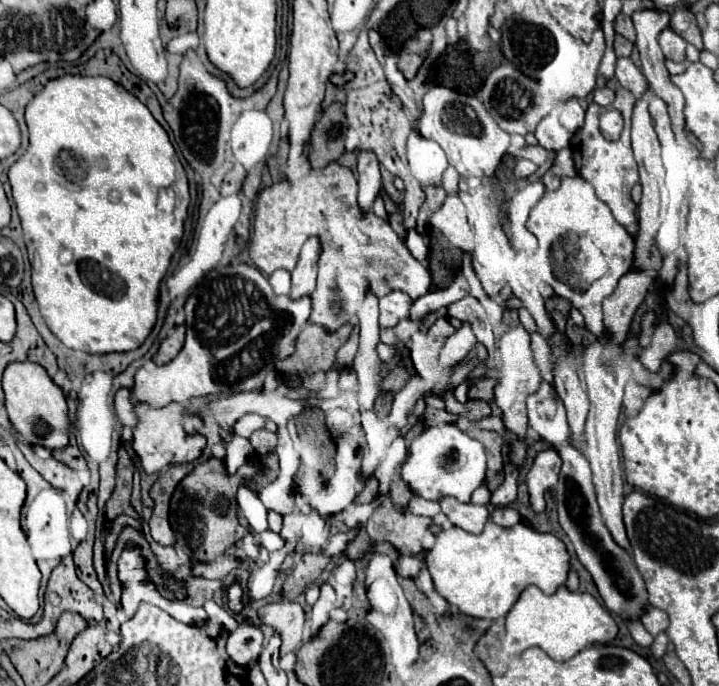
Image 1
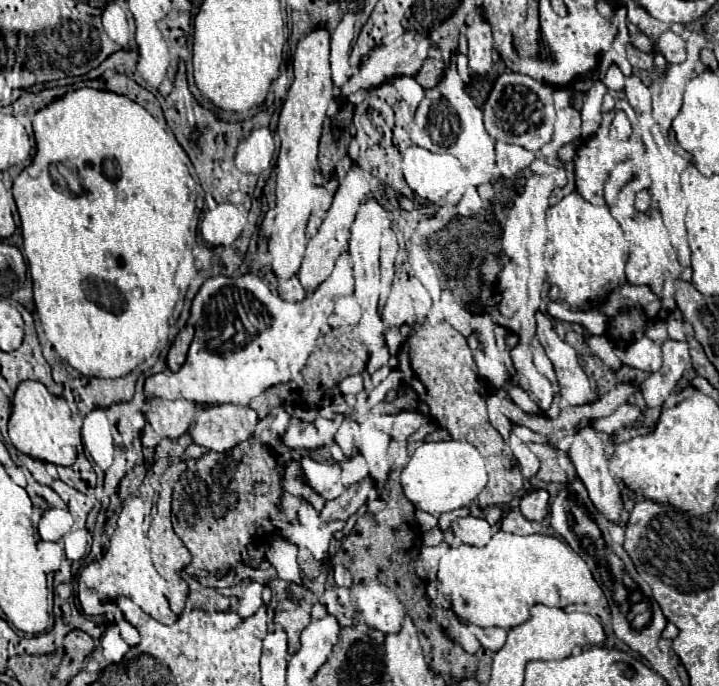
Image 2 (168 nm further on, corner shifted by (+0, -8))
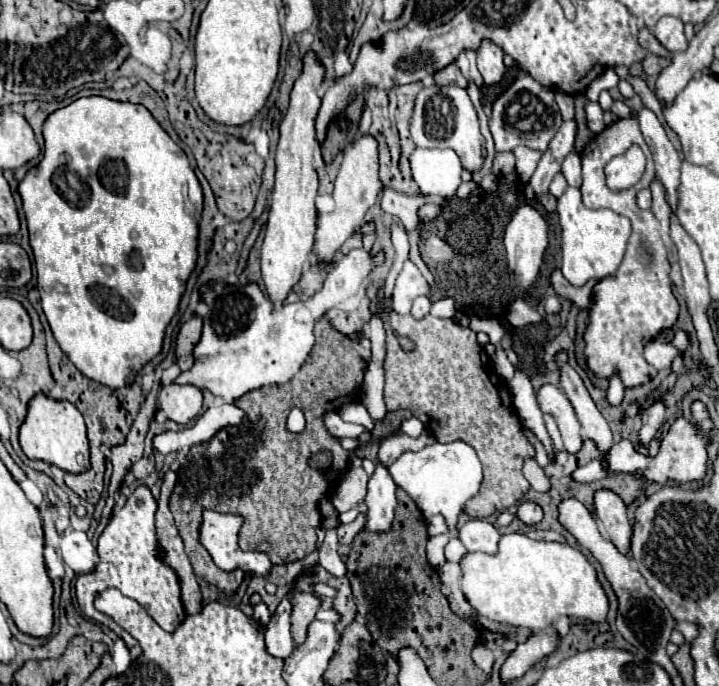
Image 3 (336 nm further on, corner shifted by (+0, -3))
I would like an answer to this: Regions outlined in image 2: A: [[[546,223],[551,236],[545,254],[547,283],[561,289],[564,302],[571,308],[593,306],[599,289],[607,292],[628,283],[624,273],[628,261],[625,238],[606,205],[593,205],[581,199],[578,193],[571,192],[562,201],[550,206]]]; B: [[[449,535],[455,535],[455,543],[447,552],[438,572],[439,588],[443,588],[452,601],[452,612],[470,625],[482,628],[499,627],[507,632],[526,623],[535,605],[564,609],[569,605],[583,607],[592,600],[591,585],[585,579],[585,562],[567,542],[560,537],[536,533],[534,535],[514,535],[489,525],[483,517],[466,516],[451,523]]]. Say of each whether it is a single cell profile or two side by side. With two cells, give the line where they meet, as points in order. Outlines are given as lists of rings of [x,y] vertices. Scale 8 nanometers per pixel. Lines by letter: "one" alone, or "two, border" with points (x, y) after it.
A: one
B: two, border (497, 528), (484, 546), (477, 547), (468, 544), (457, 544)

